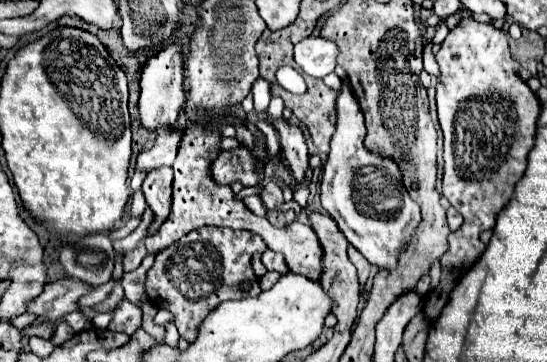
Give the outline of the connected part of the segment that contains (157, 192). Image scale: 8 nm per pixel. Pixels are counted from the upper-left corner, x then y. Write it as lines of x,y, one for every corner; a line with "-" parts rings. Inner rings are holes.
167,166
152,169
142,183
142,191
146,195
146,201
148,201
150,209
154,211
154,223
148,229
148,235
154,235
158,231
158,227
164,223
164,219
168,219
168,215
170,215
172,183
173,170
172,167
-
154,177
158,177
158,181
154,181

